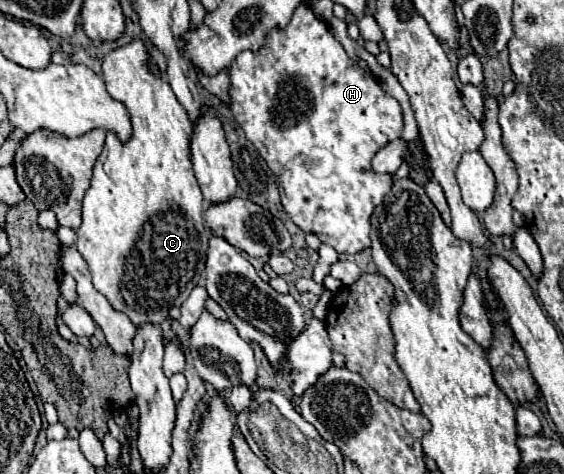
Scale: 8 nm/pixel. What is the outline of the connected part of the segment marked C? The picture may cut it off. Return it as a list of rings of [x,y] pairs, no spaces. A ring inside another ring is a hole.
[[[131,41],[125,47],[119,47],[111,53],[105,55],[103,59],[103,79],[107,83],[107,91],[113,99],[125,103],[125,107],[131,113],[131,121],[133,121],[133,137],[127,143],[121,143],[113,133],[107,135],[103,153],[99,155],[95,167],[93,167],[93,179],[91,179],[91,187],[83,199],[83,223],[77,229],[77,251],[83,255],[83,259],[89,265],[89,271],[93,275],[93,285],[97,291],[101,291],[109,303],[113,305],[113,309],[125,313],[131,323],[135,327],[143,327],[143,325],[161,325],[167,317],[169,317],[169,309],[171,307],[181,307],[181,303],[189,297],[191,289],[199,283],[201,273],[205,271],[205,259],[207,259],[207,241],[209,241],[209,233],[205,233],[205,223],[203,223],[203,193],[199,189],[199,183],[193,175],[193,163],[189,159],[189,135],[193,135],[193,123],[189,121],[185,109],[181,107],[181,103],[177,101],[177,97],[173,95],[171,87],[167,81],[163,81],[157,73],[153,75],[149,71],[149,53],[143,45],[143,41]]]

